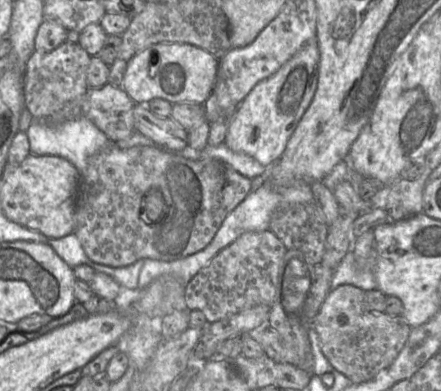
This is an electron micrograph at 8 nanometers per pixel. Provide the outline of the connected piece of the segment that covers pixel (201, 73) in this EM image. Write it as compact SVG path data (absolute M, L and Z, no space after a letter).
M158 43L136 54L128 63L121 87L135 102L147 104L155 98L171 104L204 104L215 84L219 60L188 43Z

